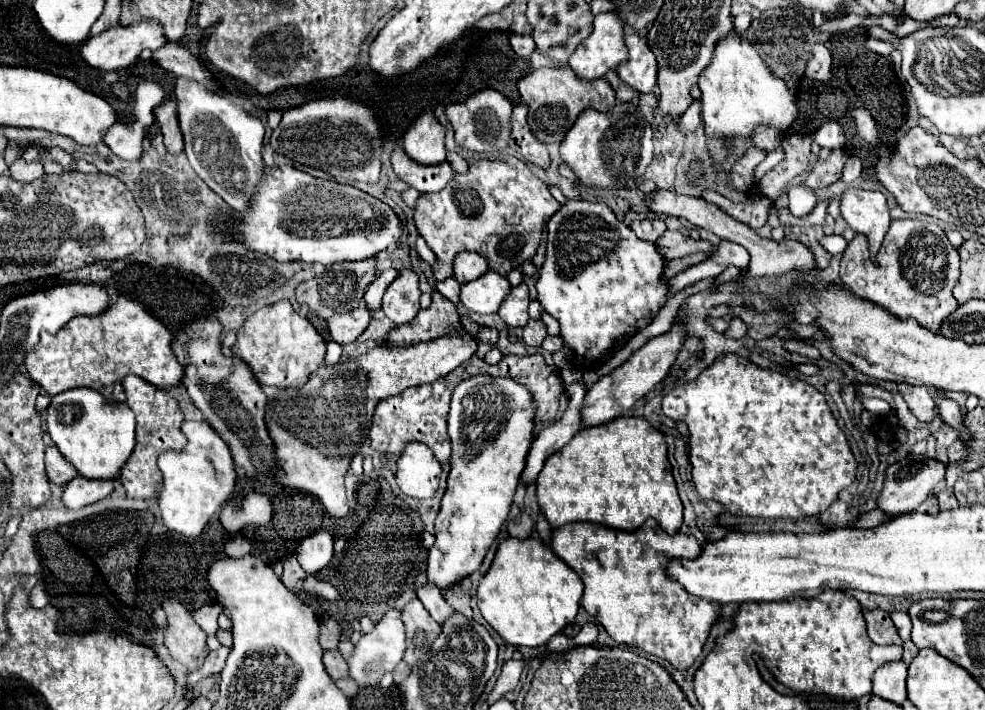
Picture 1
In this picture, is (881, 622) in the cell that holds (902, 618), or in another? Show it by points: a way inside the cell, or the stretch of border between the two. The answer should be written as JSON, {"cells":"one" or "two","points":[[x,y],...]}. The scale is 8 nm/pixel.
{"cells":"two","points":[[890,614],[891,619],[893,620],[895,627],[897,628],[899,637],[904,642]]}

